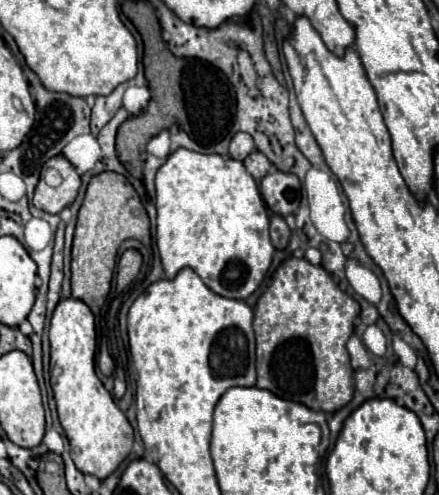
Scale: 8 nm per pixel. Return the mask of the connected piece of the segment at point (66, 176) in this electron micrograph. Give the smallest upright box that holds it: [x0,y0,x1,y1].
[34,156,80,214]

